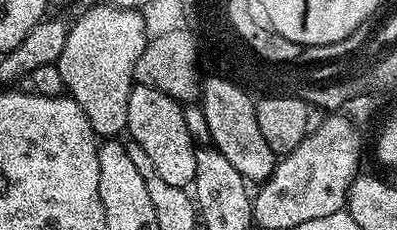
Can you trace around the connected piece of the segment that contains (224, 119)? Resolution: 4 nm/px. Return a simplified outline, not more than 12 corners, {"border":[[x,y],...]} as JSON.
{"border":[[226,77],[201,82],[213,148],[247,182],[267,181],[276,155],[255,98]]}

